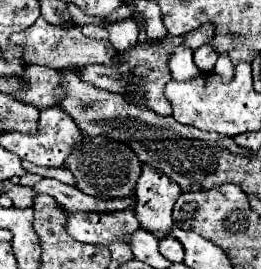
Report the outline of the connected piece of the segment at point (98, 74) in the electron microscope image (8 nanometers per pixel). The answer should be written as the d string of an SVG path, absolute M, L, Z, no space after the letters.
M203 25L203 29L195 29L195 33L189 33L187 37L169 37L163 43L145 43L145 45L135 45L131 51L121 53L121 61L115 65L87 65L87 67L75 67L81 75L81 79L93 87L105 89L109 93L119 93L123 97L127 97L127 101L151 109L157 115L171 115L171 105L169 101L163 97L163 89L165 83L171 81L169 69L167 69L167 61L171 55L171 47L173 45L187 45L191 49L197 49L201 45L205 45L207 41L211 41L211 33L213 33L213 25Z

